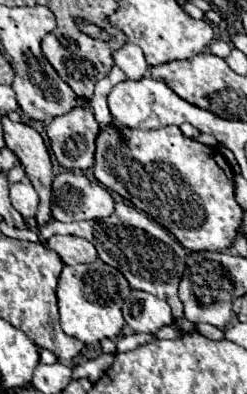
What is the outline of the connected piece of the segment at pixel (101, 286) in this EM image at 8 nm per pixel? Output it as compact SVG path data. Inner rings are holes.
M99 258L91 264L65 266L57 282L57 302L63 332L85 344L97 344L103 338L117 338L121 334L121 328L125 326L121 306L129 292L131 286L125 280L125 276Z

